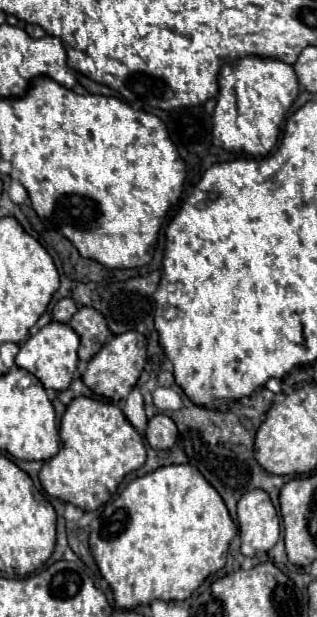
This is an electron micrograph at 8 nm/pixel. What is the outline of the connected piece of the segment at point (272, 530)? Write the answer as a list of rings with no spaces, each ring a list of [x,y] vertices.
[[[247,491],[237,503],[237,519],[243,555],[253,557],[277,543],[281,527],[267,491]]]

